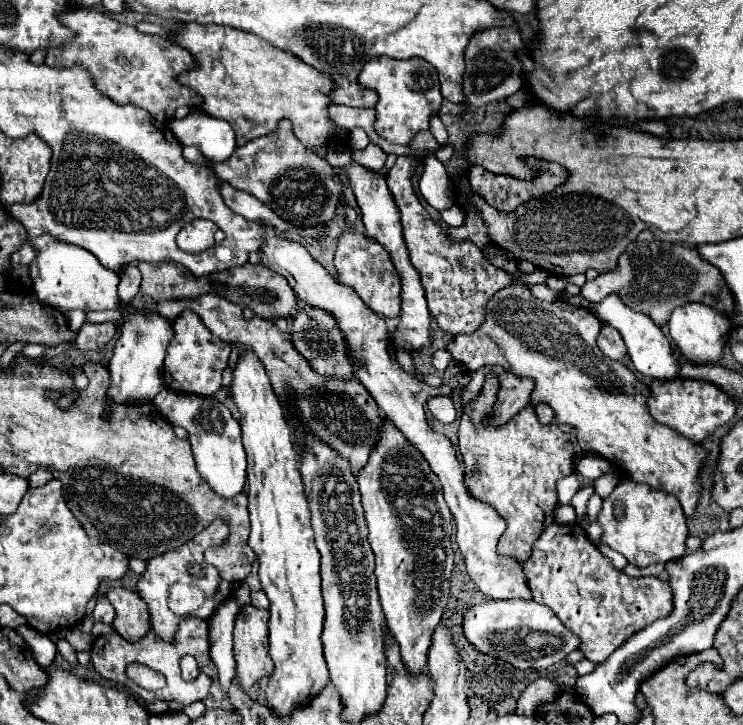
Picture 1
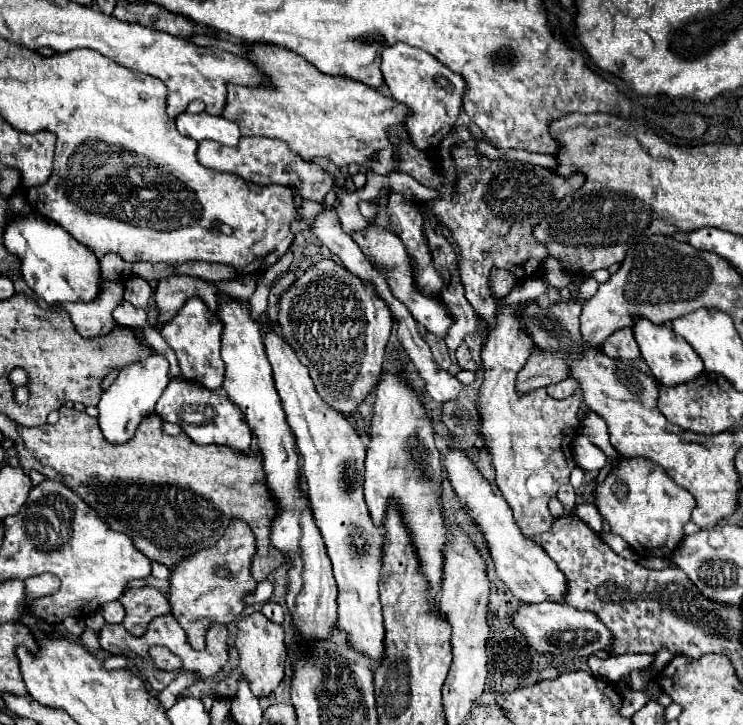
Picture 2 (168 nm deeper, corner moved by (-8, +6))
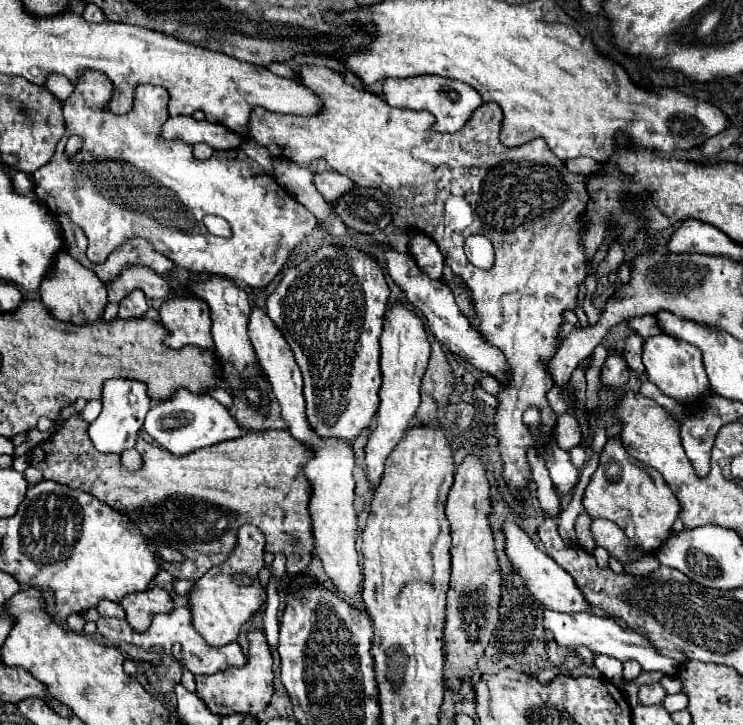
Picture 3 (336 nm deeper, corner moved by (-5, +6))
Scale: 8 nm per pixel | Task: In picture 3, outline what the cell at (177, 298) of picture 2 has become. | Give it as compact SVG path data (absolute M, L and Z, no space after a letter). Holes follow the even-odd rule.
M130 266L120 274L116 282L108 282L106 288L110 302L120 302L134 288L140 288L150 300L164 300L170 292L168 282L154 270L148 270L146 266Z

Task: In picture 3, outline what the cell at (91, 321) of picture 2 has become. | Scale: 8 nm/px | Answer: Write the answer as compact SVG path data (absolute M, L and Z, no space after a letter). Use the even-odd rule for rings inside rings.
M64 250L56 256L56 266L52 268L52 274L48 274L48 278L42 282L40 298L54 318L58 318L60 322L72 322L72 324L86 324L86 322L102 320L104 308L108 304L106 284L100 278L96 278L92 270L80 266L80 262L76 262Z

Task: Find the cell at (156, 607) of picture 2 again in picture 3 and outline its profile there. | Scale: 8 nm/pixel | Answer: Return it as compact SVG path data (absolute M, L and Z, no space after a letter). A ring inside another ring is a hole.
M150 588L144 592L128 594L120 600L120 606L126 612L126 622L134 632L148 630L152 616L158 612L172 612L174 602L170 594L162 588Z

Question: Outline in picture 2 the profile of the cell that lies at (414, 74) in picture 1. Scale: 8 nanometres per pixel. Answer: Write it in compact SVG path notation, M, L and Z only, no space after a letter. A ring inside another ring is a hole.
M403 42L393 44L383 50L383 62L381 72L387 88L391 90L391 96L409 106L411 116L407 118L407 134L411 136L411 142L419 150L435 148L439 142L447 136L447 132L455 126L457 116L463 108L463 90L465 82L459 74L437 62L431 54L407 46Z

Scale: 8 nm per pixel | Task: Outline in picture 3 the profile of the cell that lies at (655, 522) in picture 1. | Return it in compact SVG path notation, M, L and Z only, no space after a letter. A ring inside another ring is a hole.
M618 438L606 442L598 470L586 486L582 504L590 518L612 520L620 530L624 530L630 544L646 554L654 554L662 546L662 542L672 534L674 520L680 516L680 502L662 474L632 458Z

